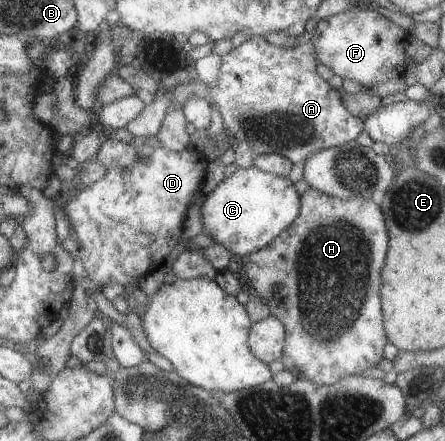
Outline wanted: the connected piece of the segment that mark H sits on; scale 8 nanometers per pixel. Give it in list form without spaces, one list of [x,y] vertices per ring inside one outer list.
[[[309,187],[302,194],[302,210],[300,217],[287,229],[275,242],[266,246],[263,250],[252,254],[246,264],[246,273],[253,285],[257,296],[271,308],[271,315],[282,320],[287,328],[287,340],[284,353],[280,361],[286,371],[289,371],[295,379],[305,379],[314,382],[317,386],[336,385],[345,377],[360,375],[366,370],[377,368],[378,364],[384,359],[384,348],[389,339],[384,330],[384,314],[382,314],[382,300],[380,300],[380,286],[382,286],[382,266],[388,254],[388,226],[382,208],[378,203],[358,198],[353,200],[338,199],[328,194],[323,194],[314,188]]]

